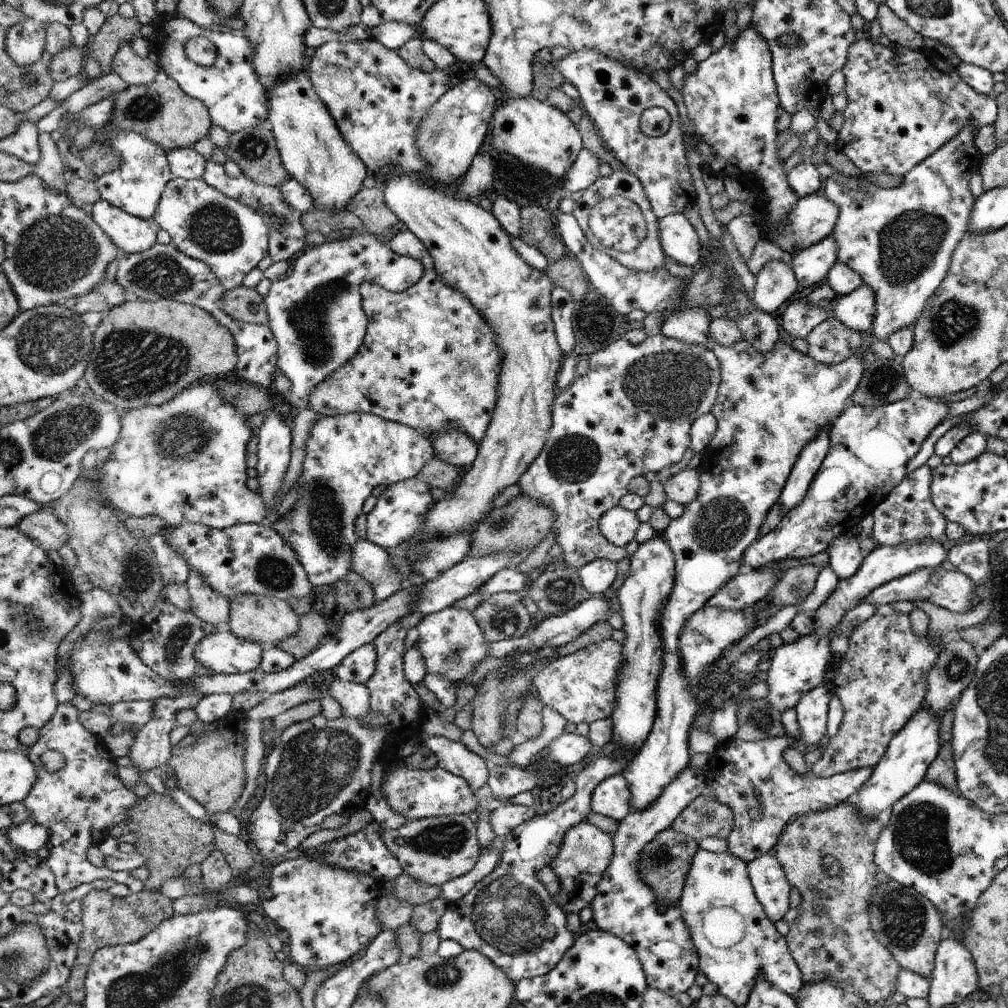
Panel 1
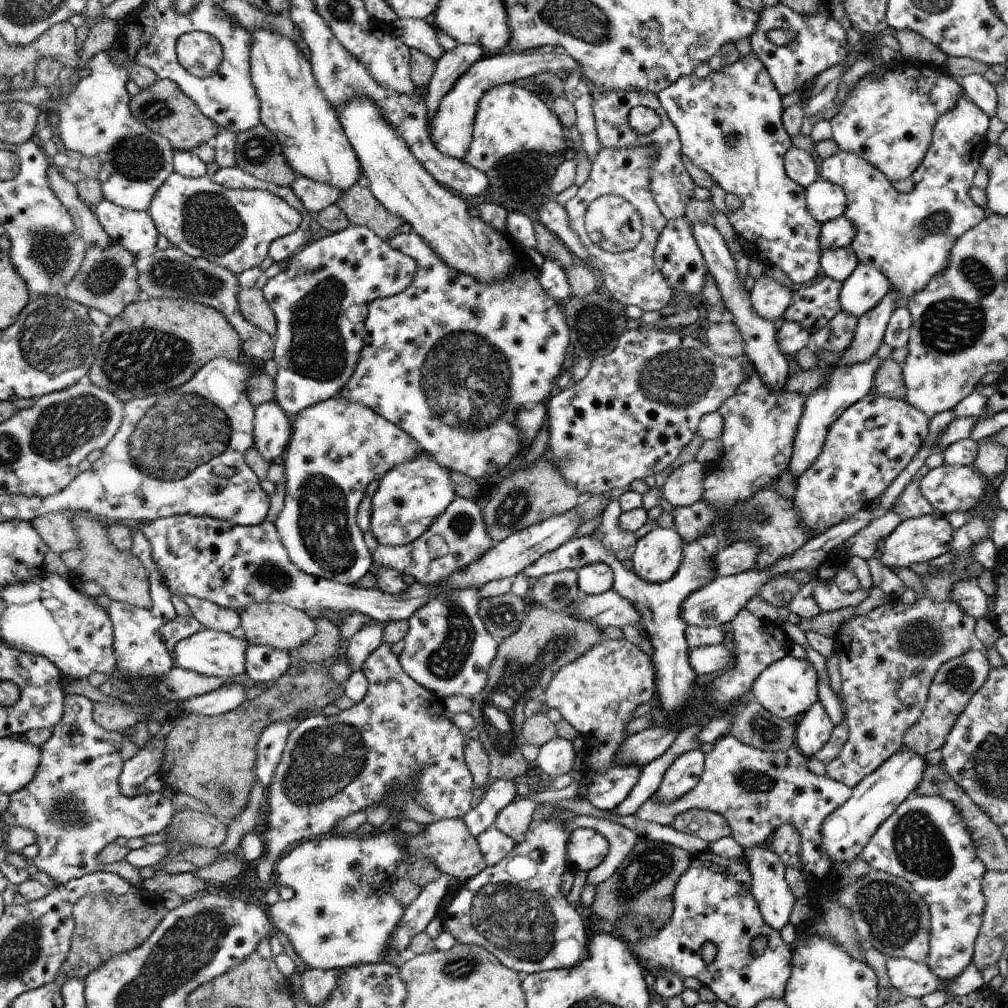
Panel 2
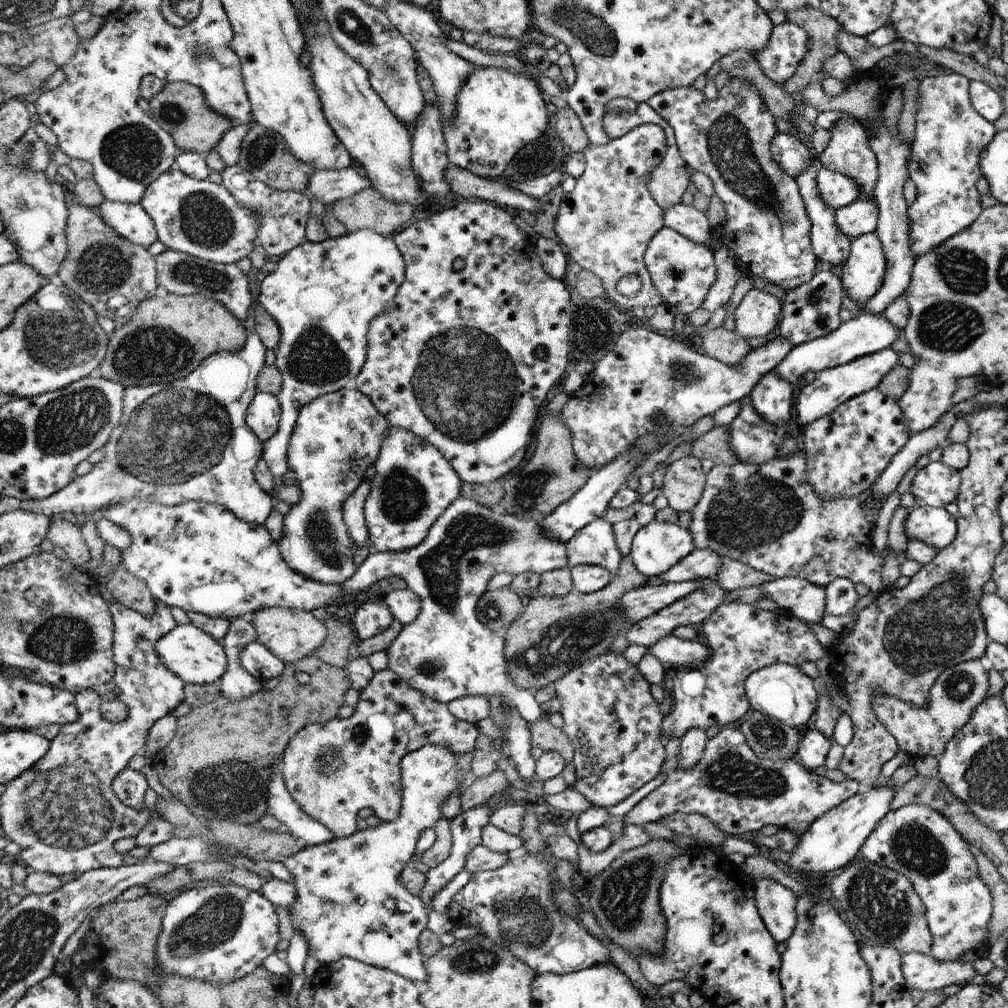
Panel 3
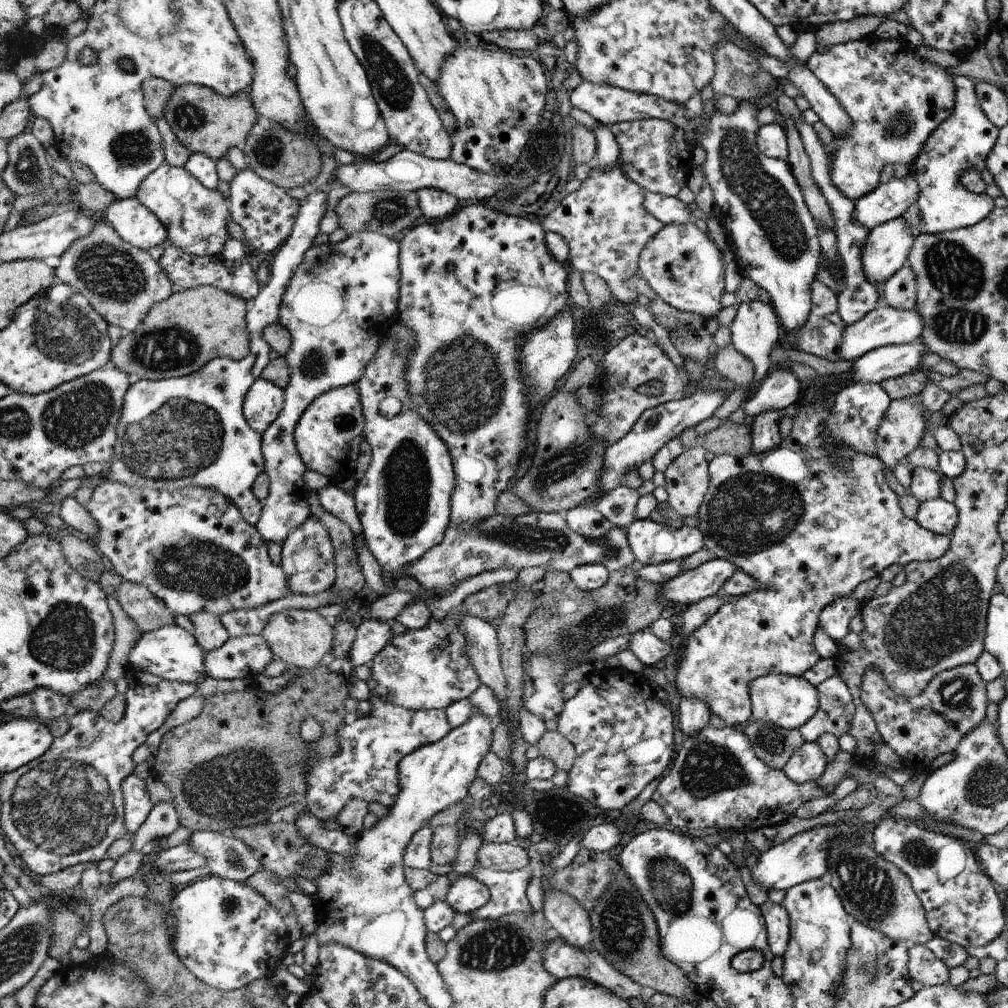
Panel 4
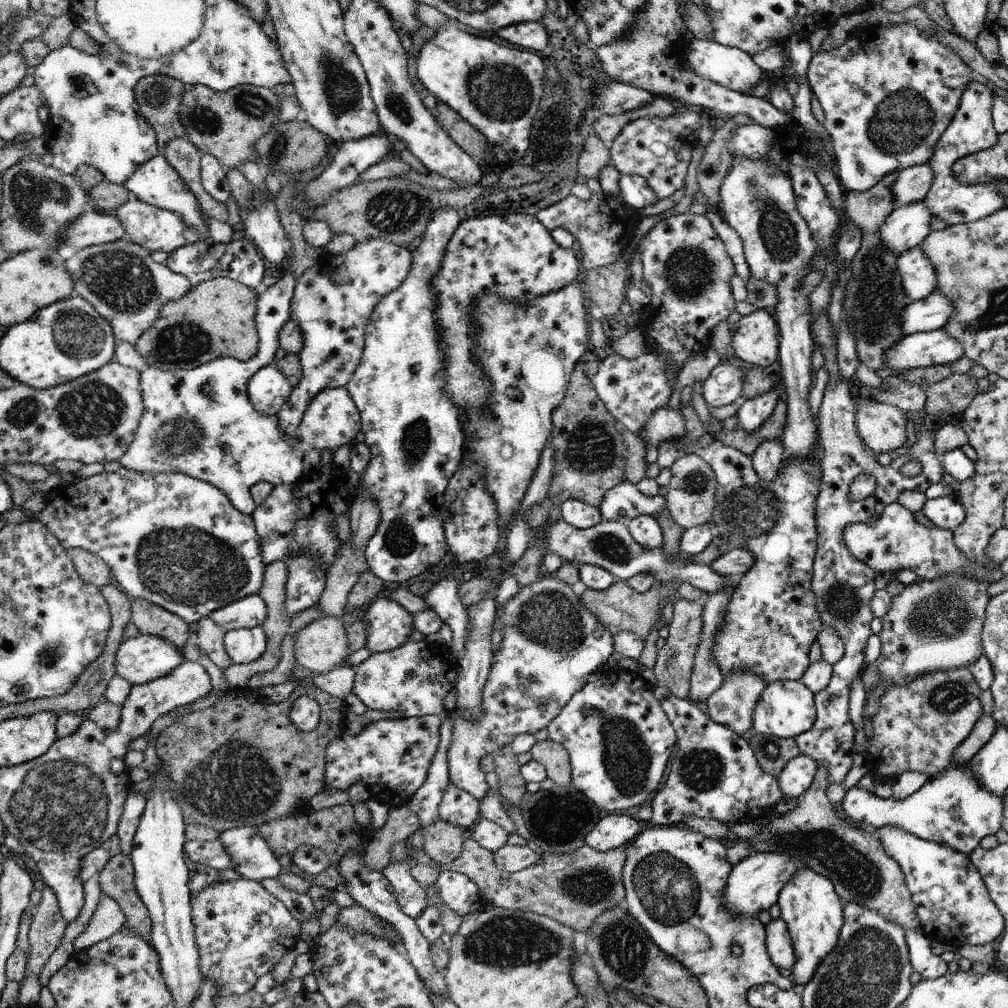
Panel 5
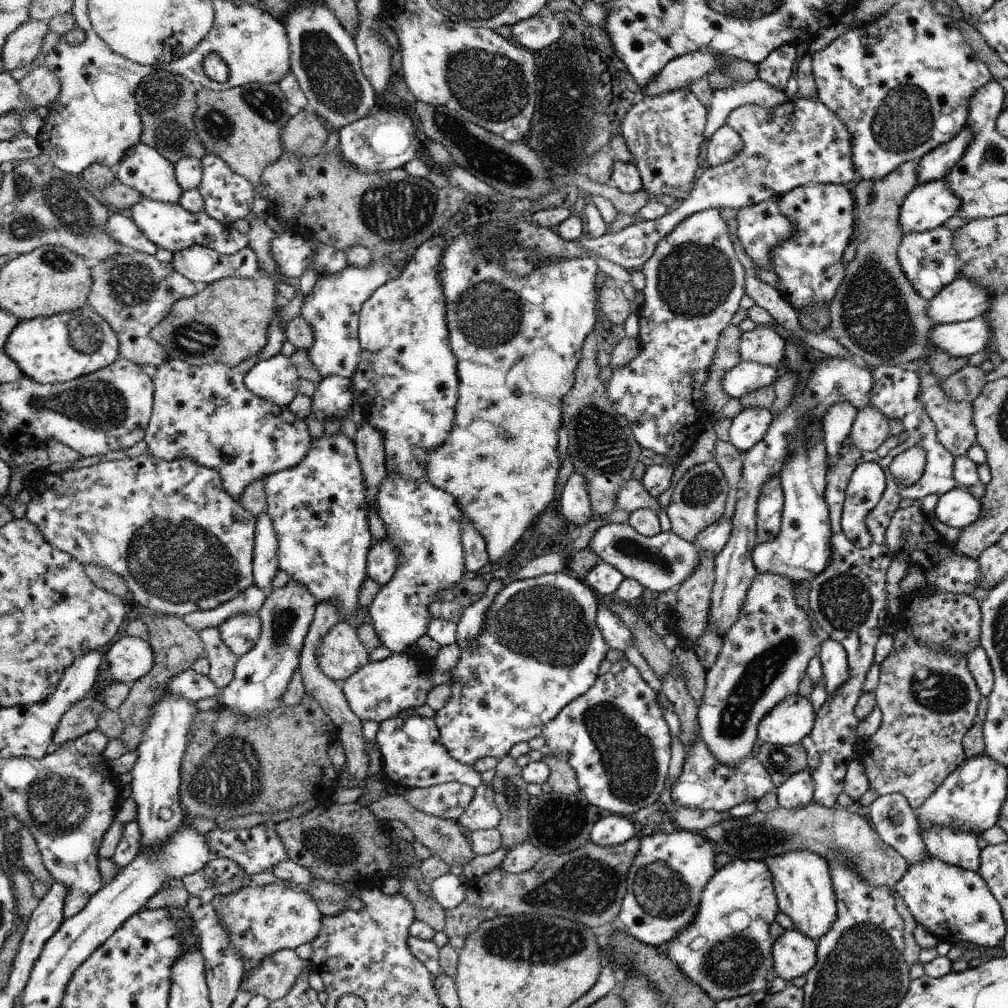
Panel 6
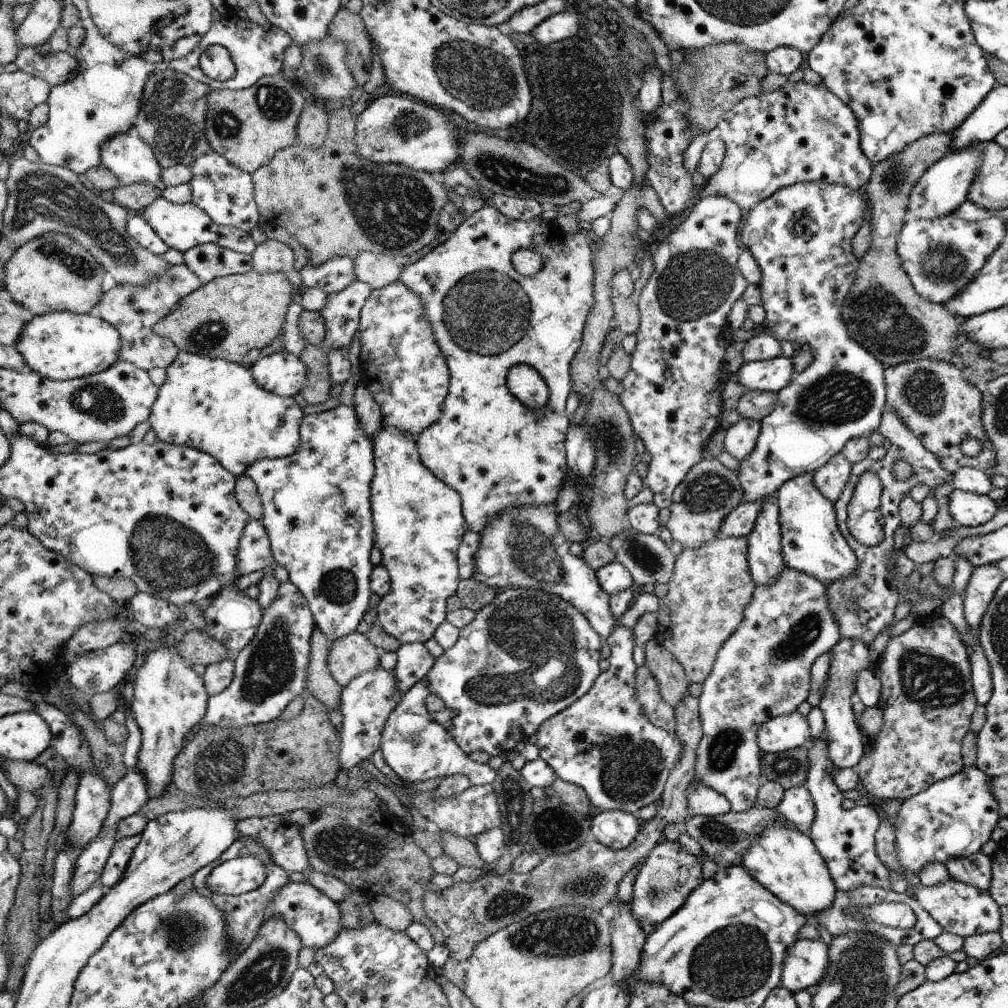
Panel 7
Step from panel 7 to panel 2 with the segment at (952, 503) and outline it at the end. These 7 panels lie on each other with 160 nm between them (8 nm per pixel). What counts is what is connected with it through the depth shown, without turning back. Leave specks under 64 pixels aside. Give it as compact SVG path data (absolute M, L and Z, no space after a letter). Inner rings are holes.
M939 511L932 514L911 518L902 521L892 534L885 538L882 546L878 549L880 562L890 570L909 568L910 564L918 562L930 562L941 554L953 550L953 534L956 530L946 520L946 516Z

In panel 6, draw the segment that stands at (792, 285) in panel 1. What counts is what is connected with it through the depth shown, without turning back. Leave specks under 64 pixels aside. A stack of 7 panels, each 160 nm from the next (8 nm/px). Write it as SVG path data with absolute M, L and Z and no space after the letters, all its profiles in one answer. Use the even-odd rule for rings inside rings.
M758 325L741 334L739 353L742 361L752 361L764 366L776 367L782 362L784 342L774 328Z

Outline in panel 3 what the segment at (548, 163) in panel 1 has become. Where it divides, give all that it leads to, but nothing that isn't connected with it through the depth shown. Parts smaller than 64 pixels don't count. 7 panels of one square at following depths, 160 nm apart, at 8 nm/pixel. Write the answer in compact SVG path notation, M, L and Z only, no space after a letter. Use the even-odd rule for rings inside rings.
M478 66L469 82L461 89L455 122L449 125L443 122L449 164L465 168L481 177L500 177L507 164L522 148L544 134L544 130L548 128L548 111L530 72L514 73L496 67Z

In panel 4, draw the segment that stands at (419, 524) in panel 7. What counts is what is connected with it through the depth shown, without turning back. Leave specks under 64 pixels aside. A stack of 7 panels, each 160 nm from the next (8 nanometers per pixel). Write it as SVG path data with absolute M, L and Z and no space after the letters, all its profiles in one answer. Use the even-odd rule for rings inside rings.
M367 618L357 628L357 635L349 652L352 670L356 666L374 660L375 656L394 638L391 625Z

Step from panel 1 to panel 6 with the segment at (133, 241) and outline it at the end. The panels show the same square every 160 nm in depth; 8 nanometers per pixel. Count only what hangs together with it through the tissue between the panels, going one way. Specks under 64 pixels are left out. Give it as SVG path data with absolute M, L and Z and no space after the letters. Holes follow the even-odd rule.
M144 197L130 209L129 214L131 219L139 225L144 236L147 236L148 240L151 240L157 246L158 250L166 249L175 253L192 245L204 245L216 249L224 255L231 255L249 246L247 234L238 231L233 225L218 222L208 216L205 211L201 213L190 212L179 202L170 204Z

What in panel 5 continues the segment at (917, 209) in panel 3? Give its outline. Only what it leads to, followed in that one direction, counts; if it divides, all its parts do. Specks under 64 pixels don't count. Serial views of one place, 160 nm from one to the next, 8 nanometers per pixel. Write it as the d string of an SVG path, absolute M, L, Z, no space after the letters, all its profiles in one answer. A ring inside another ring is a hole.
M970 80L964 89L953 119L933 148L933 156L928 162L930 168L933 168L933 184L923 202L934 216L944 220L946 224L971 223L1006 207L1004 200L1007 197L996 190L997 182L1002 179L985 185L965 185L955 179L952 168L958 159L991 149L996 144L999 134L993 127L991 115L993 96L994 94L984 84Z

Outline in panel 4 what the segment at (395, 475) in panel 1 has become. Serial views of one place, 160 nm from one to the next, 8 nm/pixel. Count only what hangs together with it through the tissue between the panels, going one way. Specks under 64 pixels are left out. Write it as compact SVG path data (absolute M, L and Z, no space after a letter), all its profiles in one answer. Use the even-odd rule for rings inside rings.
M346 385L320 395L303 412L295 428L295 445L308 470L332 474L332 468L326 466L344 466L346 474L354 475L364 440L362 430L366 433L361 394L354 385ZM311 514L304 523L291 532L281 544L281 560L285 573L289 576L292 593L301 595L318 594L330 589L336 578L336 566L340 561L330 540L324 523Z

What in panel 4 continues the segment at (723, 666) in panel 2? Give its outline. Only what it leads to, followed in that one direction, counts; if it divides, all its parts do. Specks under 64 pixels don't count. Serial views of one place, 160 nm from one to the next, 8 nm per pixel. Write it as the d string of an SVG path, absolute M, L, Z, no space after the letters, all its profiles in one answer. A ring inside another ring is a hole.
M644 630L633 634L628 649L634 652L644 667L652 667L662 658L666 658L673 647L670 639L662 640L652 631Z

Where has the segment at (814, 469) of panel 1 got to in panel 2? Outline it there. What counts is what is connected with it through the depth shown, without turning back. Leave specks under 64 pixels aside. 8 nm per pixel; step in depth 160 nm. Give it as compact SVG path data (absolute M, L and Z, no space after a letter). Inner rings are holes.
M873 355L866 363L855 364L852 367L841 367L827 375L827 382L817 389L805 403L804 415L801 417L799 430L794 442L794 454L791 456L790 474L797 478L811 465L822 452L828 429L838 417L862 397L870 394L874 382L874 373L881 365L881 360Z

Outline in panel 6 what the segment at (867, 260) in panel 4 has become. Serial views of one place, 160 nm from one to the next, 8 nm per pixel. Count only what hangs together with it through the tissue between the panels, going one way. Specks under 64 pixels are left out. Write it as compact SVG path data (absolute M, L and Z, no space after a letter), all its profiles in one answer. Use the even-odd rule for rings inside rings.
M946 178L916 185L900 207L899 223L904 235L921 233L943 226L944 222L960 208L960 199L950 190Z

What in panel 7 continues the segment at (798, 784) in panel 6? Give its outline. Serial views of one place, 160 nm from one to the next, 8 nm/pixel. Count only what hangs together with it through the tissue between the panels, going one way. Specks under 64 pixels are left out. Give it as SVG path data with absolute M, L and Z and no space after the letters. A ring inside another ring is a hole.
M805 785L786 789L777 810L800 833L809 833L816 810L814 800Z

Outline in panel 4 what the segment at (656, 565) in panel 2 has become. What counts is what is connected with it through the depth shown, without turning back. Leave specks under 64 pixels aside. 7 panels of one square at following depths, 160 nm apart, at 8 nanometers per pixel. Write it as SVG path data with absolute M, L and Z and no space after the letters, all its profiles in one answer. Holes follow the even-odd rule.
M636 519L627 528L627 539L630 541L631 551L635 555L637 566L655 565L678 559L690 559L698 554L705 546L704 535L698 527L687 527L673 529L665 524L658 524L652 519Z

